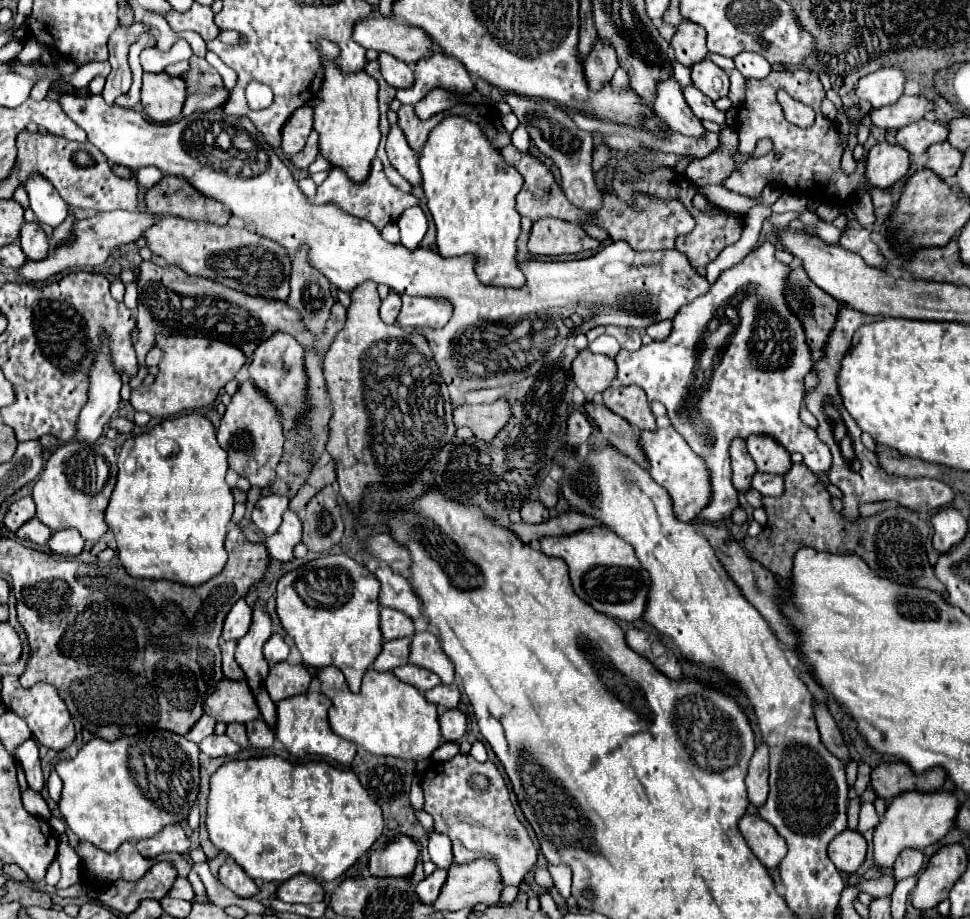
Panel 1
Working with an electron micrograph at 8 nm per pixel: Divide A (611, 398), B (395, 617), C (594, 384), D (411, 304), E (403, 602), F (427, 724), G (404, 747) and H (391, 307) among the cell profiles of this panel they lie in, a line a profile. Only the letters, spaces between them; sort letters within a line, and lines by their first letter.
A
B
C
D
E
F G
H

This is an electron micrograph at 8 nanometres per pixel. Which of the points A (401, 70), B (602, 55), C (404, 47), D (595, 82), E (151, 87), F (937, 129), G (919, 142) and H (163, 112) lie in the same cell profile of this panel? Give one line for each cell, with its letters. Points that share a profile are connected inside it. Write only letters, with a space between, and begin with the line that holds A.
A
B D
C
E H
F G

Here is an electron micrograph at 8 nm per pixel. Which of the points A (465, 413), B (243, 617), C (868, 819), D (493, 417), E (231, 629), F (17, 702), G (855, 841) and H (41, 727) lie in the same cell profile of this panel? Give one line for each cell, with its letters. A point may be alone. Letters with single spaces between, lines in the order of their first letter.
A D
B E
C
F H
G

